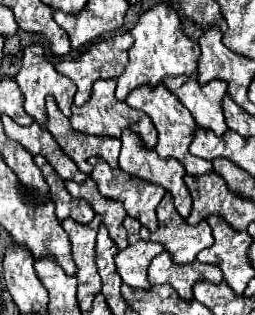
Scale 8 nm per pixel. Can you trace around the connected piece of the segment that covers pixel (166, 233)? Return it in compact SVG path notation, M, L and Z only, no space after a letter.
M170 193L164 195L156 213L158 213L158 221L160 221L158 229L152 233L146 227L142 227L140 237L146 241L162 243L174 263L188 265L196 259L196 255L202 249L208 249L214 243L210 225L206 221L200 221L200 225L190 227L186 223L186 219L182 219L178 215L178 211L174 209Z

